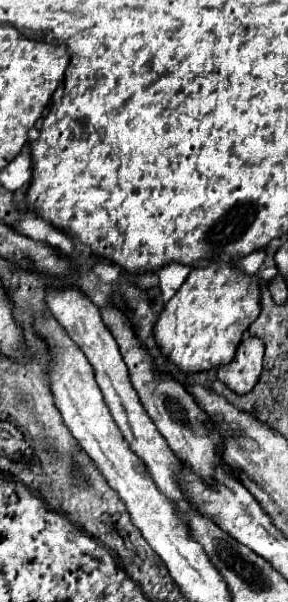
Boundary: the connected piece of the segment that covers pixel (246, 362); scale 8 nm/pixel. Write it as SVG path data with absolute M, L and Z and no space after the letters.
M245 338L237 348L235 358L217 370L217 378L239 396L251 392L261 374L263 348L259 338Z

